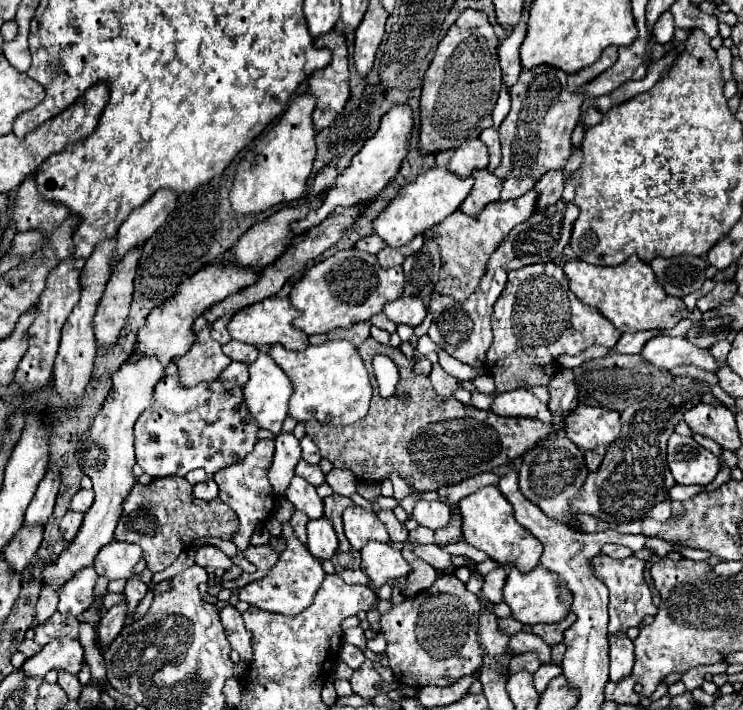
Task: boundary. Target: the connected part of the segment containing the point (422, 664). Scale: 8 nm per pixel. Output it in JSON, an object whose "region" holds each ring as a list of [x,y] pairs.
{"region":[[[453,574],[439,576],[431,588],[393,606],[389,612],[381,616],[381,632],[387,640],[385,654],[389,658],[389,668],[393,670],[395,678],[401,684],[409,684],[413,688],[423,688],[429,684],[451,686],[459,678],[471,676],[473,672],[477,672],[481,664],[481,654],[483,654],[477,644],[477,620],[479,620],[477,596],[471,594],[465,588],[465,584]]]}

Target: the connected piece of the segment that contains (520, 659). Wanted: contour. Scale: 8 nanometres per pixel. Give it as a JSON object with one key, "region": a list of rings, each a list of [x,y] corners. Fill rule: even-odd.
{"region":[[[523,652],[523,654],[517,654],[511,664],[509,664],[509,670],[511,674],[513,672],[519,672],[519,670],[529,670],[529,672],[537,672],[537,668],[541,666],[539,662],[539,656],[535,652]]]}

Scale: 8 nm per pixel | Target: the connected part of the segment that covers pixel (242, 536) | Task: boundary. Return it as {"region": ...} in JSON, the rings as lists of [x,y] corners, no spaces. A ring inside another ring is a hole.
{"region":[[[259,440],[255,444],[255,450],[249,456],[245,456],[243,462],[223,468],[213,476],[213,480],[219,486],[219,498],[227,502],[239,516],[239,530],[237,534],[231,536],[231,542],[239,548],[239,552],[245,552],[251,546],[253,532],[257,530],[259,524],[267,522],[267,518],[271,518],[275,510],[275,492],[271,488],[271,482],[267,480],[271,460],[273,460],[273,440]]]}

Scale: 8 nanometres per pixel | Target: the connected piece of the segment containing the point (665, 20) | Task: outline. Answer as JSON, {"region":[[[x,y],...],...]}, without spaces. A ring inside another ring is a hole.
{"region":[[[663,12],[663,14],[659,16],[659,20],[655,22],[655,26],[653,26],[655,42],[659,42],[659,44],[667,44],[667,42],[673,38],[673,30],[675,30],[673,14],[671,14],[671,12]]]}

